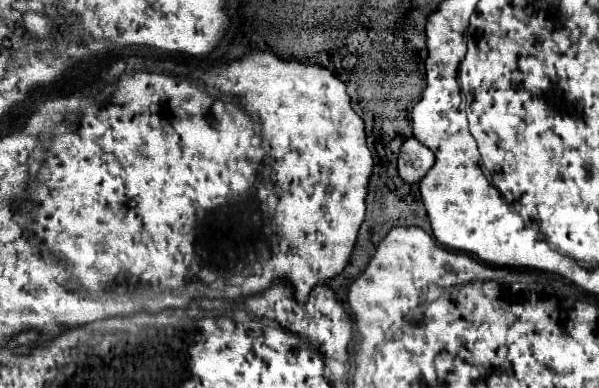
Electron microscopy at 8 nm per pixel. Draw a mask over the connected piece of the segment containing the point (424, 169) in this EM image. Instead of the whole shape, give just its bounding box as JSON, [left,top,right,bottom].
[398,137,434,183]

